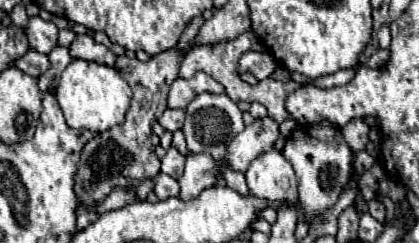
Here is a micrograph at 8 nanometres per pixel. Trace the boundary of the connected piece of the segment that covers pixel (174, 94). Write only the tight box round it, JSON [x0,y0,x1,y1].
[168,71,224,109]

